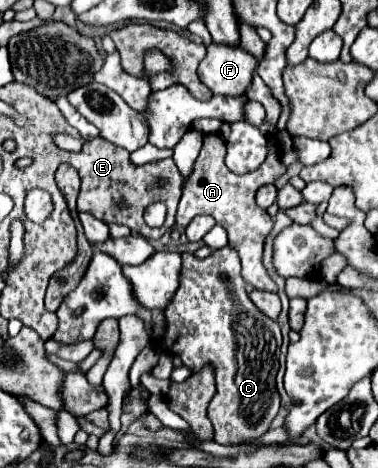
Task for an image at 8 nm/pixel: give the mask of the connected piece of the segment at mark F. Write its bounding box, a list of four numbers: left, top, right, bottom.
[198,43,254,97]

